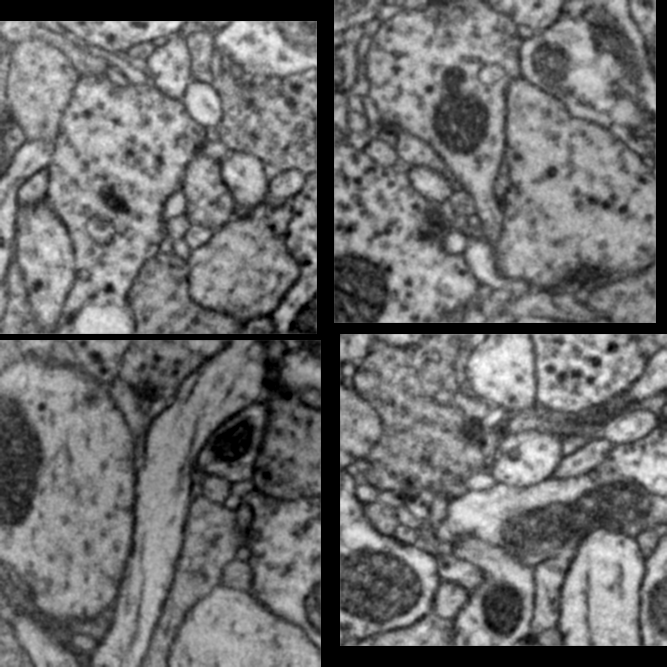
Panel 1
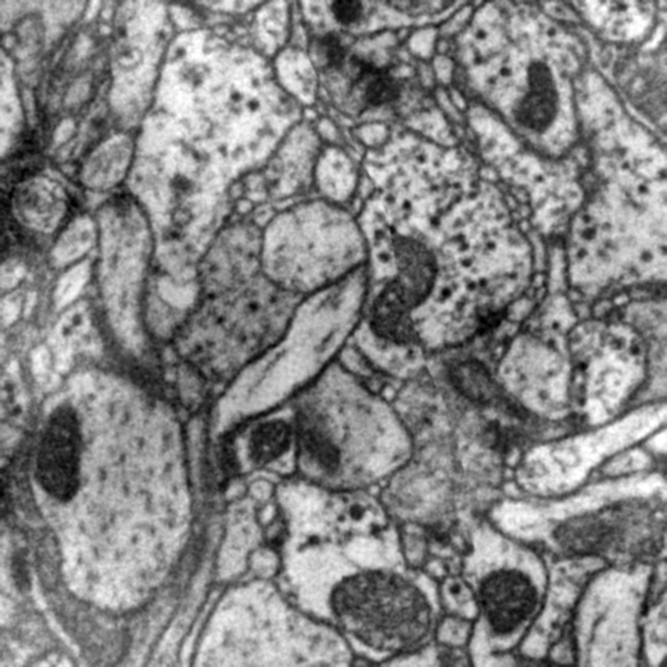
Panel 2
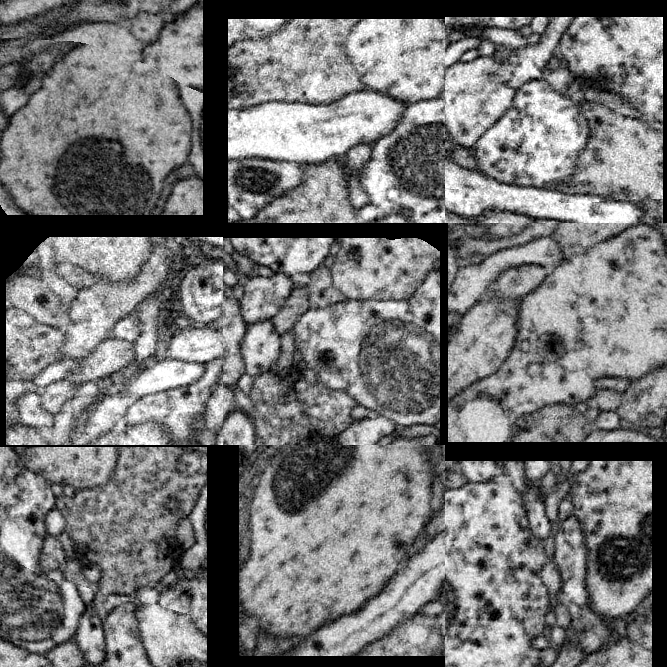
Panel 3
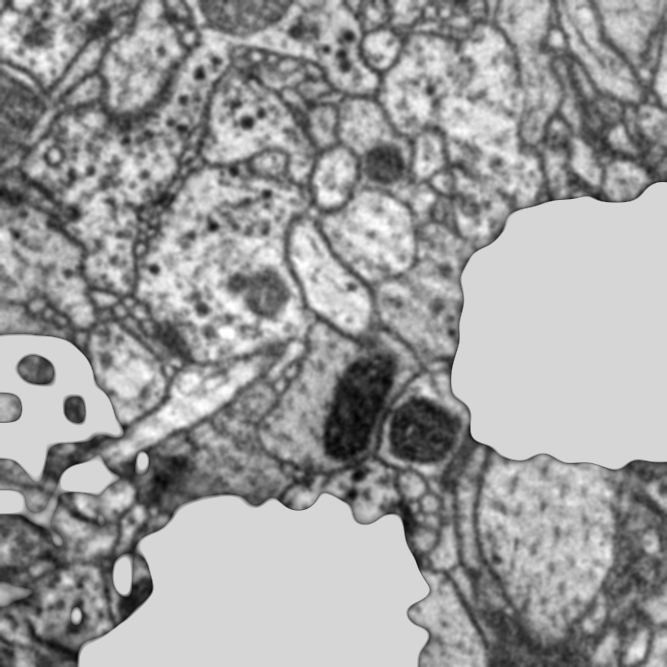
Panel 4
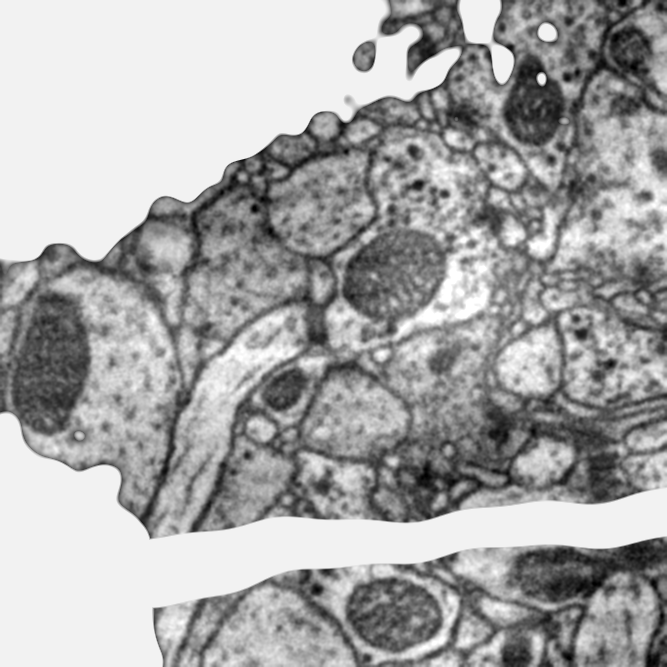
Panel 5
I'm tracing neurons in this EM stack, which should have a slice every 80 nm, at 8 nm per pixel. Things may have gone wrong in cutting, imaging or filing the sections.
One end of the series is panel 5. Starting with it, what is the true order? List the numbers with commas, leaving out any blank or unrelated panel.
5, 1, 3, 2, 4

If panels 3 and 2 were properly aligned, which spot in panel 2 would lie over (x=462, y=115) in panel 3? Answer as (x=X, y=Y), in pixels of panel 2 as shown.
(x=537, y=396)

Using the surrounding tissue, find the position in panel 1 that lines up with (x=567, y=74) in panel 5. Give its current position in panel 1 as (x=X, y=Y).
(x=490, y=89)

